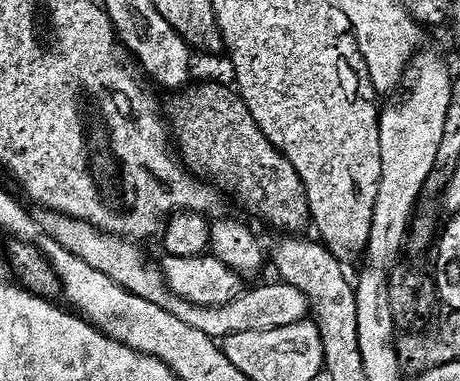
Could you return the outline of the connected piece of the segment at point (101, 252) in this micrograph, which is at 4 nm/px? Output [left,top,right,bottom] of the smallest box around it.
[37,208,309,340]

